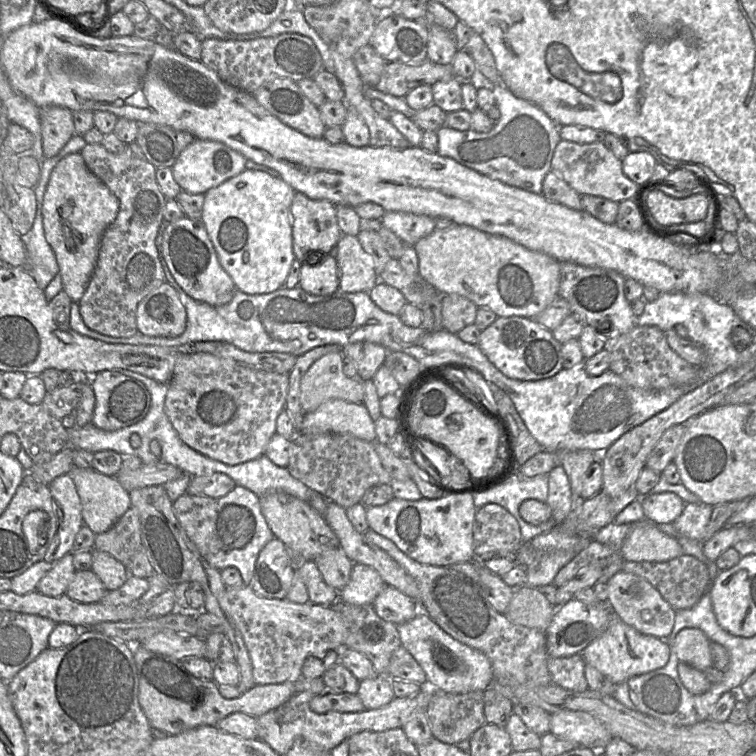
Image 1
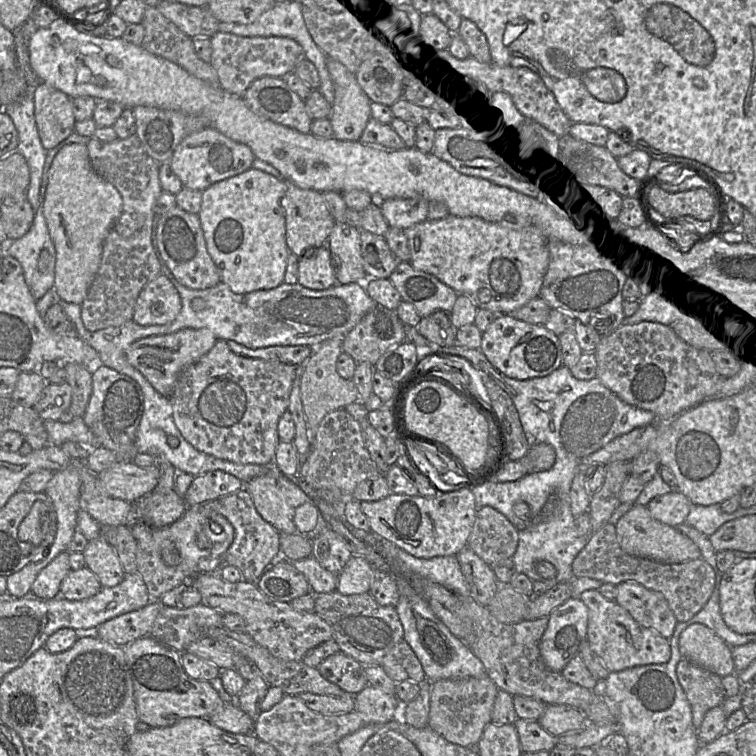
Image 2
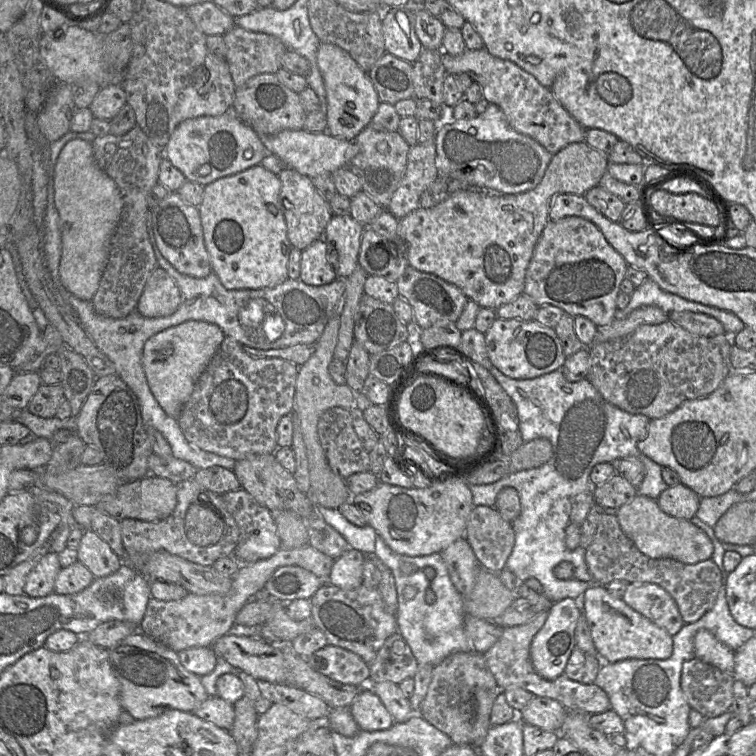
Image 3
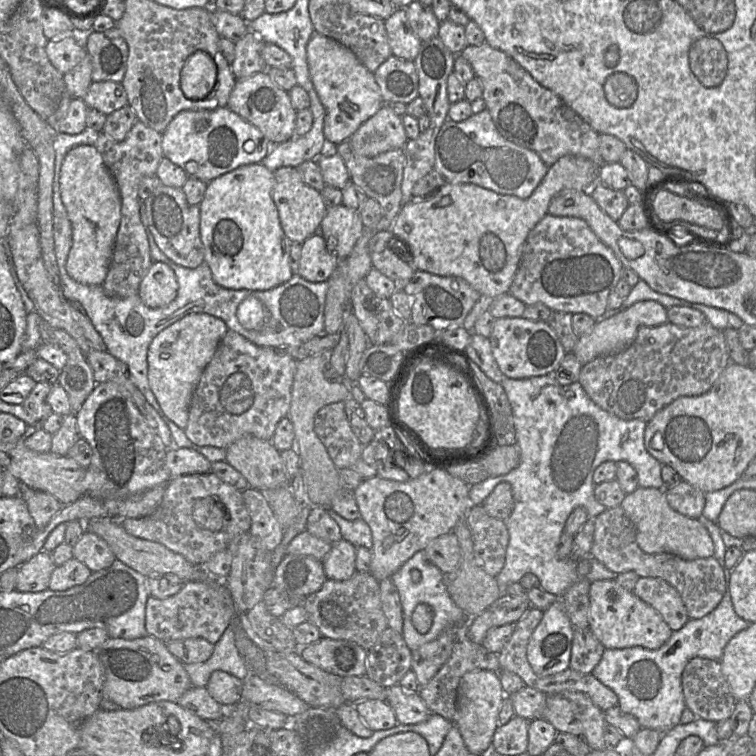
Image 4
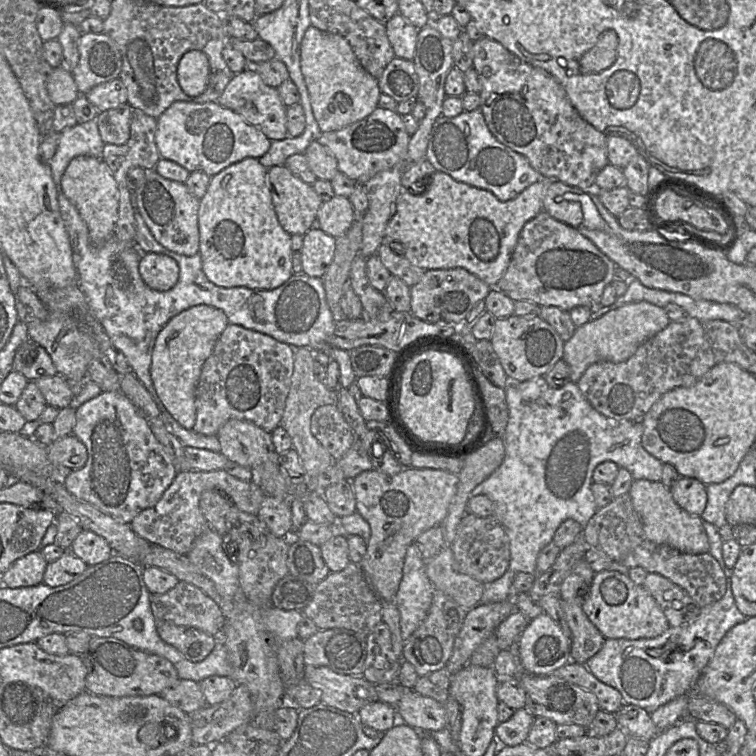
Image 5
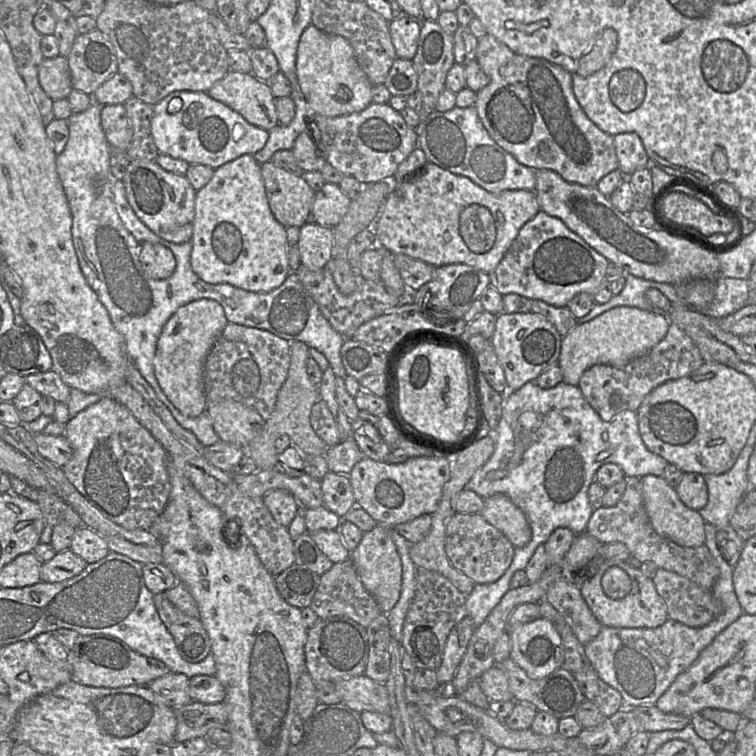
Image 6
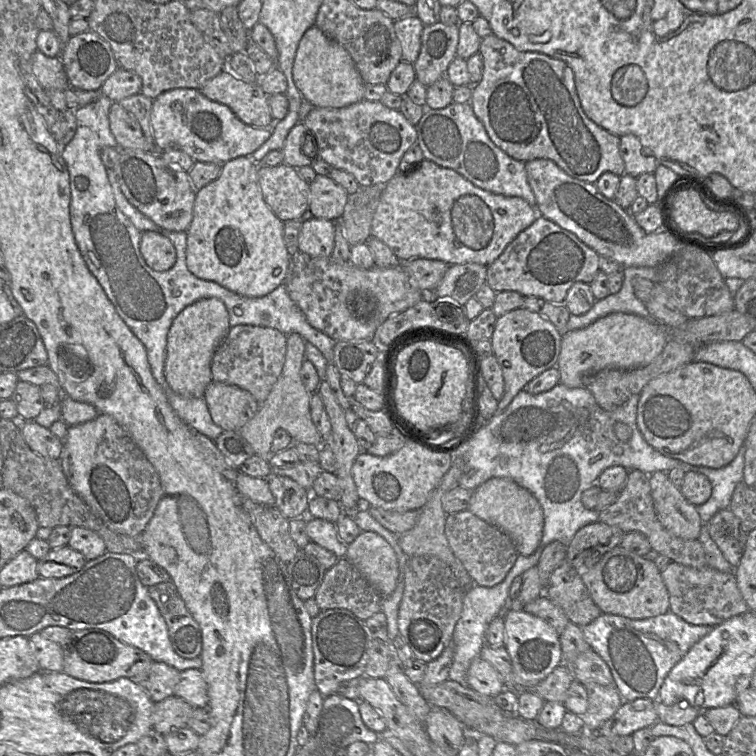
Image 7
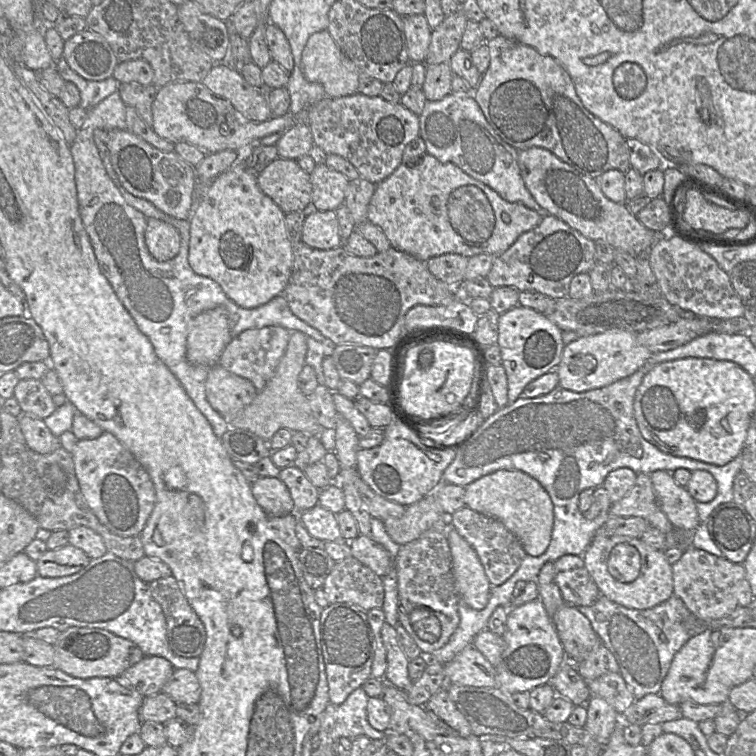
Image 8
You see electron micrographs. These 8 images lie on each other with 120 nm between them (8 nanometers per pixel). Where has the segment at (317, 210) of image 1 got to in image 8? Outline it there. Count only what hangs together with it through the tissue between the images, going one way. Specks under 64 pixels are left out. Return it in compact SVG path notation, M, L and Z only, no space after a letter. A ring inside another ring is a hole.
M277 157L258 173L257 181L285 214L302 212L311 203L310 174L296 160Z

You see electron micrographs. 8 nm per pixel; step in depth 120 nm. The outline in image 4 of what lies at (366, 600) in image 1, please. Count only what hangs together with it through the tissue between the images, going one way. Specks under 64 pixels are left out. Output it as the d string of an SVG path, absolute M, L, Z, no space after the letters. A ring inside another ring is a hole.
M345 539L331 544L331 550L322 561L327 579L343 581L356 570L356 547Z

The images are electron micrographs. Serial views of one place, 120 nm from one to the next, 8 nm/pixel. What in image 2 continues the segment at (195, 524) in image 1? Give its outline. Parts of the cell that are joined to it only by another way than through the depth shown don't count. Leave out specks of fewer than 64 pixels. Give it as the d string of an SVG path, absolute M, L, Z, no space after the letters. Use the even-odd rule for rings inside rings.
M245 486L236 492L209 500L207 503L214 511L227 518L234 527L234 539L224 555L224 563L237 567L242 579L255 583L263 572L281 557L280 533L258 513Z

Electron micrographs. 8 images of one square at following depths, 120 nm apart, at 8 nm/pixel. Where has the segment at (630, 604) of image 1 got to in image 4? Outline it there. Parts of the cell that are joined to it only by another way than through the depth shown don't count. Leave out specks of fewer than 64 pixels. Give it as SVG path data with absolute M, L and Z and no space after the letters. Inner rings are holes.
M640 577L633 593L657 610L672 631L689 620L686 607L677 590L661 578Z

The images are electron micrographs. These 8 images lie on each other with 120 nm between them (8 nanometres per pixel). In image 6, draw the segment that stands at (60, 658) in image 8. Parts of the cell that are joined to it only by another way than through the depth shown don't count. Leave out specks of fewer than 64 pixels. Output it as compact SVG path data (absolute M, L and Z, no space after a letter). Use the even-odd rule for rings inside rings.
M109 634L80 635L69 650L69 655L72 680L86 686L106 688L147 686L151 681L170 672L160 660L135 652L123 641Z

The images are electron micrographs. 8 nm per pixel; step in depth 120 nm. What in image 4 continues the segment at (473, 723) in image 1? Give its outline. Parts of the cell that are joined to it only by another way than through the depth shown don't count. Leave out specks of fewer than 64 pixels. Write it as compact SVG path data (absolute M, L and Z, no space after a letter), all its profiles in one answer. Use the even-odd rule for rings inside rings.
M460 638L454 644L451 656L433 676L419 689L419 695L432 714L437 714L455 723L457 714L457 690L462 676L472 670L483 669L499 673L498 654L488 651L483 645L476 644L468 638Z

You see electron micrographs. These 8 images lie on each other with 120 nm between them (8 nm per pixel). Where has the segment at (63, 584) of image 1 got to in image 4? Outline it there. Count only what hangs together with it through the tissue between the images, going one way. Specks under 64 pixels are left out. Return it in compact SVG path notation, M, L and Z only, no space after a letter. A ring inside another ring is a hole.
M40 551L18 567L16 590L40 592L49 589L51 575L55 568L51 552Z

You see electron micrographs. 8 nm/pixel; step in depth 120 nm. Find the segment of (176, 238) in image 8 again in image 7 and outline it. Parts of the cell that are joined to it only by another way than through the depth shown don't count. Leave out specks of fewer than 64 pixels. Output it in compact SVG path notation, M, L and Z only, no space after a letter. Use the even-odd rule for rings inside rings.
M155 231L142 232L140 253L155 271L168 271L176 263L175 246L167 237Z

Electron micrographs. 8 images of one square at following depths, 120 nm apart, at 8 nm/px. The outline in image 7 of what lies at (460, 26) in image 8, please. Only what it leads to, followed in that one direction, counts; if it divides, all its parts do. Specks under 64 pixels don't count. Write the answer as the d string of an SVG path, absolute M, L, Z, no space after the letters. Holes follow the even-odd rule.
M437 22L424 26L420 52L413 67L416 79L425 87L446 76L449 64L456 57L458 38L459 24Z

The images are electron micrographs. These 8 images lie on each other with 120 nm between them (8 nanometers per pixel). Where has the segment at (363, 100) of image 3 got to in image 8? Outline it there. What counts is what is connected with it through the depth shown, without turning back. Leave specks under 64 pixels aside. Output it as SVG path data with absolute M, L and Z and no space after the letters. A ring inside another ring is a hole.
M328 30L313 33L302 51L301 71L309 82L323 86L328 97L338 98L358 93L360 76L355 64L342 52Z

